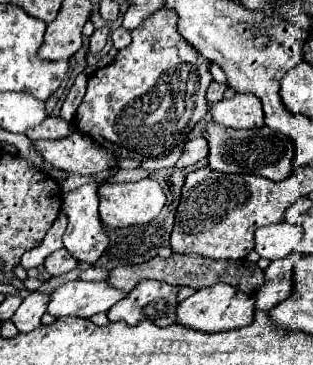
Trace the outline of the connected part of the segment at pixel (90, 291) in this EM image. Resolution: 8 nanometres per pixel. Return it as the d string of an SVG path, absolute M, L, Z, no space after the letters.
M75 280L75 282L63 284L51 294L47 312L57 318L61 316L89 318L93 314L107 312L111 306L115 306L125 296L127 294L123 290L109 286L109 282Z

